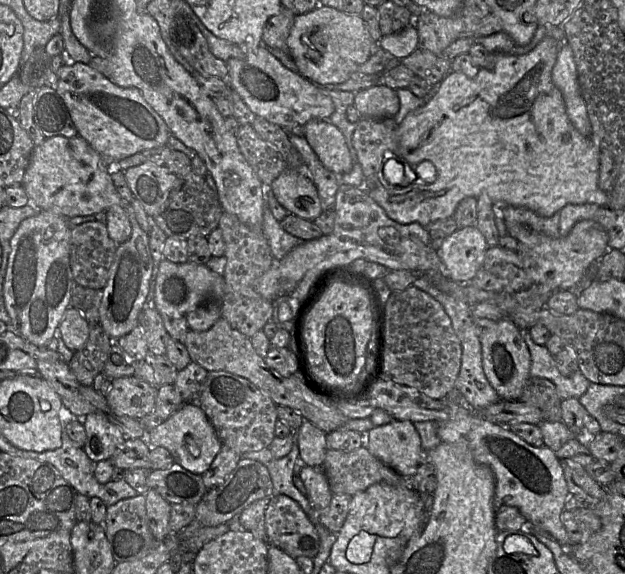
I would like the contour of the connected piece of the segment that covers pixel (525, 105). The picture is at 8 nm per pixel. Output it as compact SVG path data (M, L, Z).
M545 35L541 41L524 55L511 55L498 53L493 55L493 63L479 69L475 77L468 77L462 72L451 71L439 83L437 93L424 106L409 113L399 125L398 142L401 156L408 163L416 175L416 179L410 184L401 184L394 188L373 186L368 189L368 195L376 201L386 212L389 218L401 223L418 223L428 226L430 223L452 217L457 205L466 197L478 197L487 194L494 203L505 202L514 206L525 207L542 217L551 217L568 204L597 204L607 207L609 193L599 187L599 155L600 147L591 137L585 137L579 133L570 121L565 107L565 102L560 90L552 79L552 71L557 62L562 43L555 38Z

